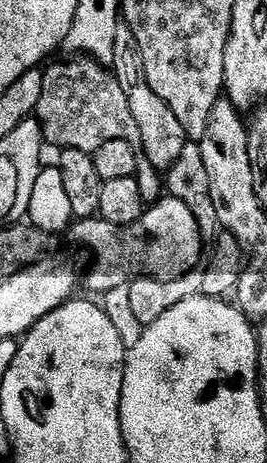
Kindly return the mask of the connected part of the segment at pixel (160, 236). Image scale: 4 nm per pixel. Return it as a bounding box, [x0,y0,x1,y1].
[72,196,203,296]

